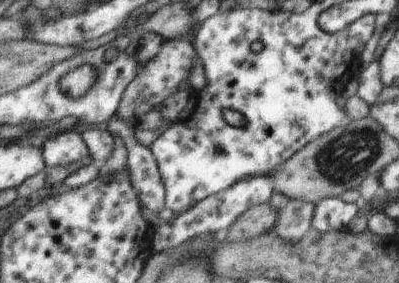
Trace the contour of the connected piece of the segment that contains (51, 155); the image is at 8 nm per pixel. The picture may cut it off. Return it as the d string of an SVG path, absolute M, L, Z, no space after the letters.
M68 131L39 141L47 167L62 167L91 155L81 133Z

